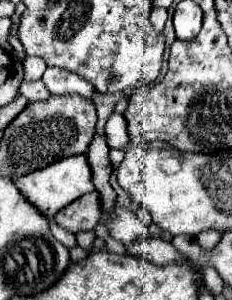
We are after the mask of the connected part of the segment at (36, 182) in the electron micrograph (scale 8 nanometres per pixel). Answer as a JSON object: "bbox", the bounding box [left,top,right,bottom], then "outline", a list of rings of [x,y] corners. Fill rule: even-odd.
{"bbox":[17,154,93,216],"outline":[[[85,154],[81,158],[63,158],[61,162],[55,162],[53,166],[45,166],[41,170],[29,172],[17,180],[21,192],[27,196],[29,202],[33,202],[45,216],[57,214],[61,208],[65,208],[69,202],[77,200],[79,196],[93,192],[91,182],[91,170],[89,162],[85,162]]]}

